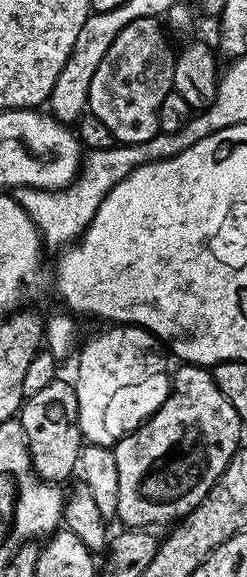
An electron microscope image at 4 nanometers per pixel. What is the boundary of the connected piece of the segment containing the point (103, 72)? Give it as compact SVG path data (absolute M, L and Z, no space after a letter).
M141 16L117 29L114 41L106 48L102 61L94 68L90 76L90 92L88 91L89 115L100 118L104 126L113 134L118 144L139 144L148 142L158 131L158 111L160 102L168 98L174 86L174 58L175 49L170 49L166 41L167 29L152 16Z

